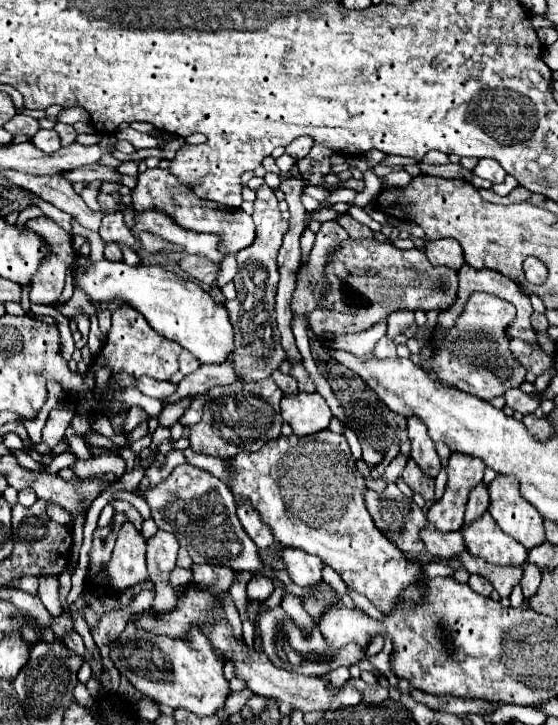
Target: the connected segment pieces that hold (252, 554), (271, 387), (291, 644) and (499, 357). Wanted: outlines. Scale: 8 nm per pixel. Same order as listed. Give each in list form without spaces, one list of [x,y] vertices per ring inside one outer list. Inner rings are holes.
[[[179,465],[159,485],[147,487],[145,491],[141,491],[141,487],[135,487],[133,493],[145,495],[145,501],[151,507],[151,517],[157,527],[175,535],[179,545],[185,547],[191,555],[193,563],[223,565],[251,573],[265,569],[265,563],[257,555],[255,543],[249,539],[237,519],[237,507],[229,487],[207,471],[199,471],[197,467],[189,465]]]
[[[271,377],[257,383],[235,381],[231,385],[213,387],[211,391],[207,391],[201,421],[191,427],[191,449],[219,459],[231,459],[239,451],[259,451],[263,443],[277,439],[281,435],[283,419],[279,403],[283,395],[285,393],[275,385]]]
[[[247,599],[247,619],[251,621],[251,625],[257,629],[261,643],[263,643],[263,651],[271,657],[271,663],[275,663],[279,669],[291,669],[303,675],[327,675],[329,671],[333,671],[339,665],[351,667],[357,665],[363,657],[367,657],[367,651],[359,651],[359,647],[355,647],[355,643],[351,643],[351,647],[343,647],[343,651],[331,651],[331,647],[327,647],[327,643],[323,643],[323,635],[319,635],[319,627],[313,627],[311,633],[305,633],[303,629],[299,629],[295,625],[295,621],[281,609],[261,609],[263,601],[257,599]]]
[[[473,293],[469,297],[469,301],[463,307],[461,317],[455,321],[455,325],[451,327],[451,331],[445,335],[443,343],[437,347],[431,347],[431,355],[423,357],[421,355],[421,367],[429,369],[429,371],[437,371],[439,375],[445,373],[443,381],[449,385],[455,385],[457,389],[465,389],[467,393],[475,395],[475,397],[483,397],[485,401],[503,395],[505,391],[519,387],[525,381],[525,367],[515,359],[515,355],[509,349],[509,337],[507,337],[507,327],[511,325],[511,321],[515,319],[515,307],[495,295],[489,293]]]

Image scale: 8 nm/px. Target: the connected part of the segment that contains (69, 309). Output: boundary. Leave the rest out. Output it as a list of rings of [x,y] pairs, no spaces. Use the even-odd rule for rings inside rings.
[[[79,287],[75,288],[75,295],[71,297],[71,301],[67,305],[59,307],[59,313],[63,317],[67,317],[67,319],[71,319],[71,315],[75,315],[77,311],[85,311],[89,317],[93,313],[97,313],[97,309],[91,305],[91,301],[87,299],[87,295],[83,295],[83,291]]]

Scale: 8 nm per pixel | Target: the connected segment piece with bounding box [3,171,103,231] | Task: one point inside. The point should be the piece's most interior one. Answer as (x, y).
(56, 189)

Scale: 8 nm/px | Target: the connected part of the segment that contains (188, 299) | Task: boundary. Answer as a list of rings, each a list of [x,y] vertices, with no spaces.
[[[103,259],[93,265],[89,265],[89,261],[81,265],[75,273],[75,283],[79,283],[93,301],[119,299],[129,303],[139,313],[143,313],[157,333],[189,349],[201,363],[225,363],[231,357],[233,327],[229,323],[227,309],[225,305],[213,301],[211,293],[195,281],[183,279],[159,265],[131,267],[123,261],[113,263]]]

